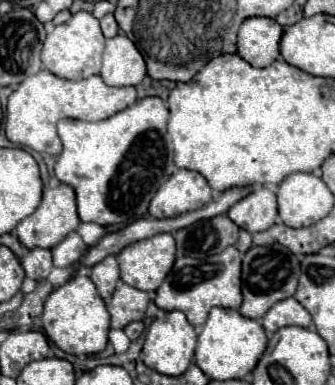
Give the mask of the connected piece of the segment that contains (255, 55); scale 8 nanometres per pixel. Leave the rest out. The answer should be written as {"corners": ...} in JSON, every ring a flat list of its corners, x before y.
{"corners":[[272,18,244,20,238,32,238,54,254,68,270,66,278,56,282,28]]}

